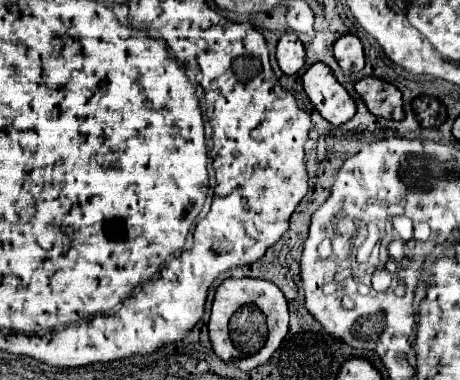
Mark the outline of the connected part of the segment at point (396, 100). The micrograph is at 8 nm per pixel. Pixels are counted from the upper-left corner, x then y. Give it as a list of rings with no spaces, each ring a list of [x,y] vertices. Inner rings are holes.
[[[369,76],[359,80],[355,84],[355,90],[371,114],[387,120],[403,120],[401,92],[393,84],[379,80],[375,76]]]

